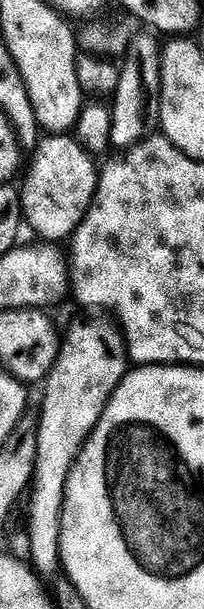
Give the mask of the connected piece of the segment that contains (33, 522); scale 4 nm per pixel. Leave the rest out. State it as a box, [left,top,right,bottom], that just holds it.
[26,323,130,577]

